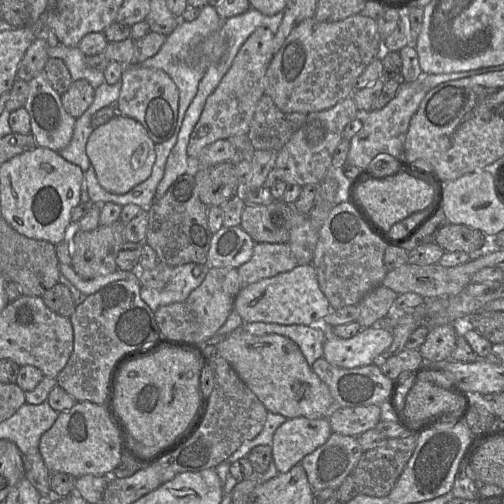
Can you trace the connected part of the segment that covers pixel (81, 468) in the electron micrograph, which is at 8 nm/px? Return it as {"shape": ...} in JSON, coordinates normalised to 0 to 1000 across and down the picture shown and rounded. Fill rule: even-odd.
{"shape":[[[153,796],[137,813],[119,817],[103,847],[79,871],[77,895],[99,938],[133,938],[149,948],[183,940],[190,944],[218,944],[238,919],[240,893],[230,849],[216,833],[200,802],[175,796]]]}

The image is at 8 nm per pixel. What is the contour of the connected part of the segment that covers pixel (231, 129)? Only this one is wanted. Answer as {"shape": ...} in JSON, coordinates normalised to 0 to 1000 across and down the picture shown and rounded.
{"shape":[[[528,54],[510,56],[480,89],[431,175],[411,194],[371,292],[371,306],[381,319],[391,317],[403,294],[431,278],[490,268],[508,210],[526,187],[528,143],[544,113],[544,71]]]}

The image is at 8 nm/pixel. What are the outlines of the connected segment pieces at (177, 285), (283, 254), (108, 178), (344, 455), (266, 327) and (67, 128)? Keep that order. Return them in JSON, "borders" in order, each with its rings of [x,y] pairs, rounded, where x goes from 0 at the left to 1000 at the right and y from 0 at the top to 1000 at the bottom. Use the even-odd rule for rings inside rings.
{"borders":[[[[411,518],[393,550],[385,550],[381,536],[389,522],[369,522],[343,530],[341,550],[333,563],[319,575],[280,567],[282,595],[308,619],[315,609],[347,599],[367,599],[377,581],[407,554],[415,532]]],[[[506,482],[500,510],[470,538],[480,567],[573,540],[591,526],[571,482]]],[[[230,226],[185,258],[171,284],[171,306],[198,369],[224,385],[248,385],[298,349],[310,315],[306,294],[308,284],[272,238]]],[[[657,859],[651,873],[607,903],[595,921],[623,974],[671,972],[720,899],[708,867]]],[[[500,639],[482,641],[476,653],[500,665],[550,663],[577,673],[593,687],[613,728],[629,712],[641,710],[643,643],[605,647]]],[[[87,139],[56,163],[58,181],[48,208],[60,230],[62,264],[73,290],[119,300],[141,280],[151,236],[125,212],[121,188],[97,165]]]]}

